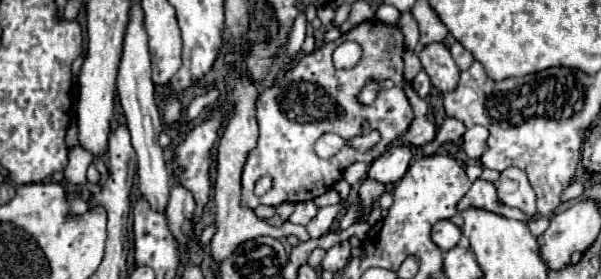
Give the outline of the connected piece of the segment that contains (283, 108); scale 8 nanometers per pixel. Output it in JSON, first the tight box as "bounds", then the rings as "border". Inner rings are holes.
{"bounds":[243,20,413,208],"border":[[[369,20],[347,34],[341,34],[339,40],[327,42],[321,48],[313,50],[311,54],[303,56],[293,68],[279,74],[275,84],[261,92],[257,98],[257,122],[259,122],[259,142],[257,148],[249,154],[247,164],[243,168],[243,204],[249,208],[257,208],[259,204],[279,206],[283,202],[305,202],[325,194],[345,172],[345,168],[353,162],[371,164],[379,158],[387,146],[399,138],[413,120],[411,104],[403,92],[403,32],[397,26]],[[355,40],[363,48],[361,62],[351,70],[337,70],[333,66],[331,54],[333,50],[347,42]],[[369,80],[393,80],[395,86],[391,90],[379,90],[373,104],[365,106],[357,102],[359,90]],[[361,120],[369,120],[369,130],[377,130],[381,140],[367,152],[359,152],[353,146],[343,146],[335,156],[329,160],[321,160],[313,152],[315,140],[325,132],[337,132],[343,140],[351,140],[361,130]],[[261,176],[273,178],[273,188],[257,198],[253,194],[253,186]]]}

